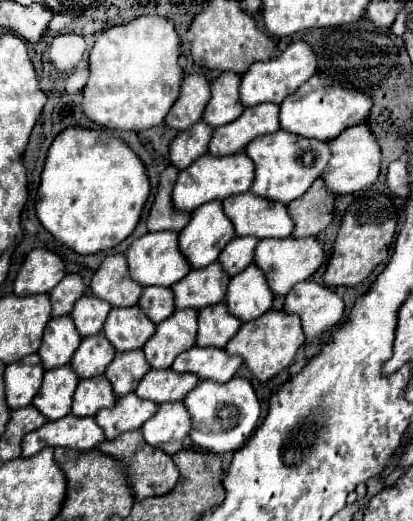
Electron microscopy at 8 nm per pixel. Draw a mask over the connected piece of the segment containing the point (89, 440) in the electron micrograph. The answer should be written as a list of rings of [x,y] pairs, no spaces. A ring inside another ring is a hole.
[[[68,414],[66,418],[46,422],[42,428],[26,434],[22,440],[22,456],[34,456],[46,446],[66,446],[74,450],[92,450],[100,442],[104,442],[104,432],[96,424],[96,420],[90,418],[78,418],[74,414]]]

